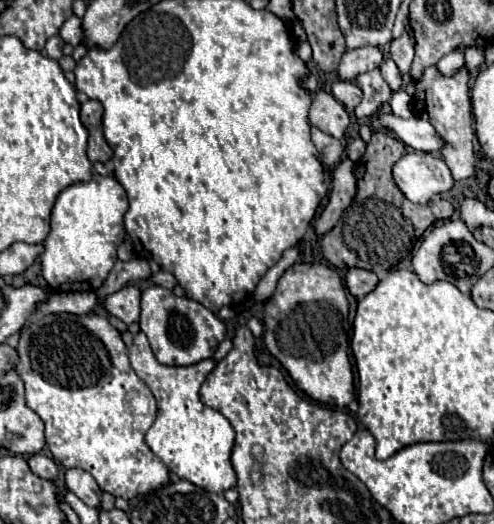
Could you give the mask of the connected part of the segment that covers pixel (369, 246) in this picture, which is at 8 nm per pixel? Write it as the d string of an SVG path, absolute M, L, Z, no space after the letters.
M373 132L367 144L367 152L355 164L357 194L343 214L341 222L337 222L337 226L321 238L321 252L325 260L329 260L335 268L357 266L375 274L389 272L411 254L415 242L431 224L453 216L453 204L445 198L435 198L429 204L421 206L409 202L401 194L401 190L397 190L391 170L403 154L403 142L387 132Z

